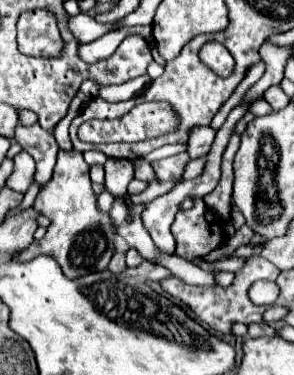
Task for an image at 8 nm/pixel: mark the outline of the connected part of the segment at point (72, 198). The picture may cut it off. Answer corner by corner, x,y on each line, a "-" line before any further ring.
60,151
54,167
52,179
40,189
34,209
46,215
52,223
42,241
34,241
16,259
32,259
36,255
52,255
58,259
64,275
80,277
96,271
104,271
114,255
114,227
108,213
102,213
96,203
96,195
90,189
88,163
82,159
80,151

